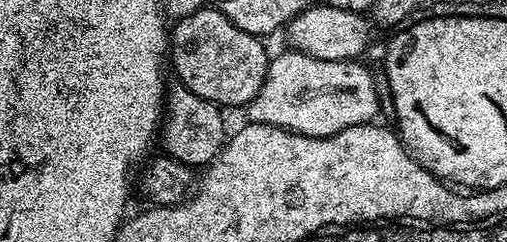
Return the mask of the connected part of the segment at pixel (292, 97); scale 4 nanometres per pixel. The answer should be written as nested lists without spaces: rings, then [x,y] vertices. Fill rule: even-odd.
[[[285,51],[277,57],[271,56],[270,66],[264,79],[264,87],[245,106],[245,120],[251,125],[271,125],[287,129],[290,133],[299,133],[305,137],[331,137],[348,127],[365,125],[373,122],[378,113],[378,89],[374,86],[374,77],[361,64],[361,60],[329,61],[328,59],[312,59],[312,55],[304,55],[293,51]]]

